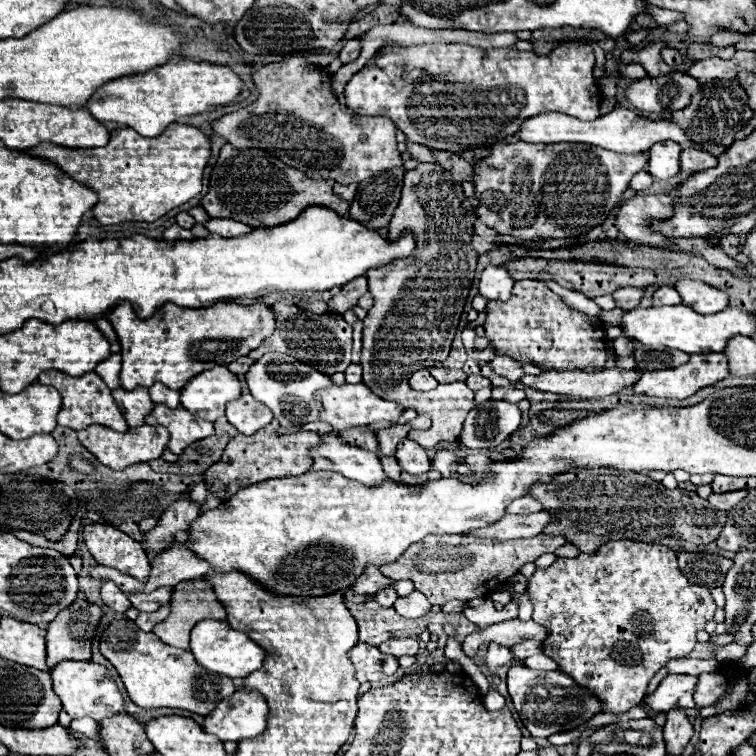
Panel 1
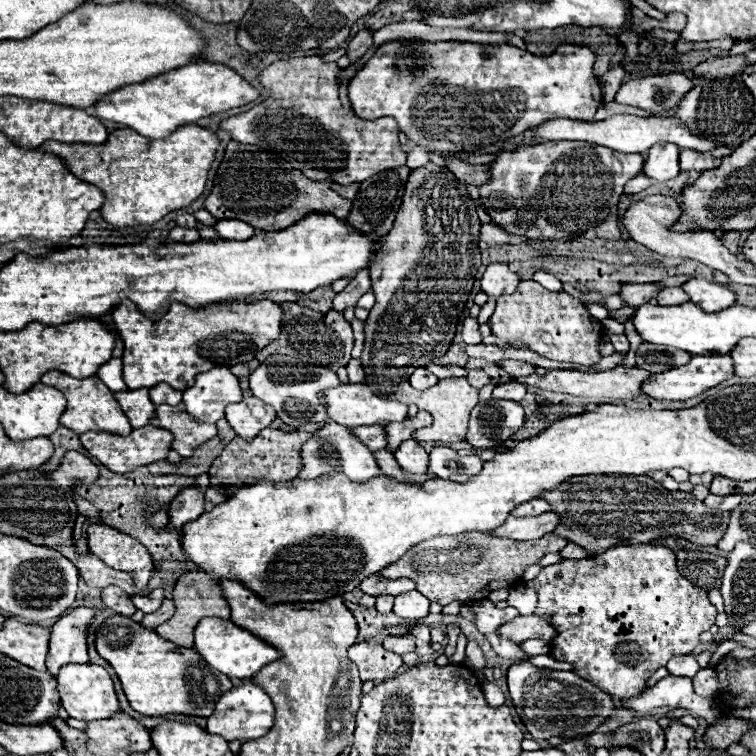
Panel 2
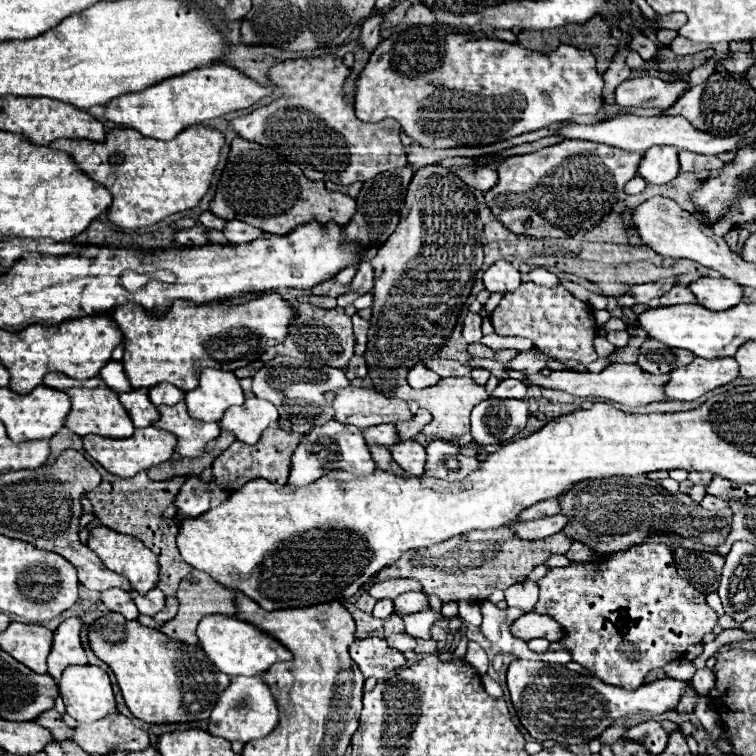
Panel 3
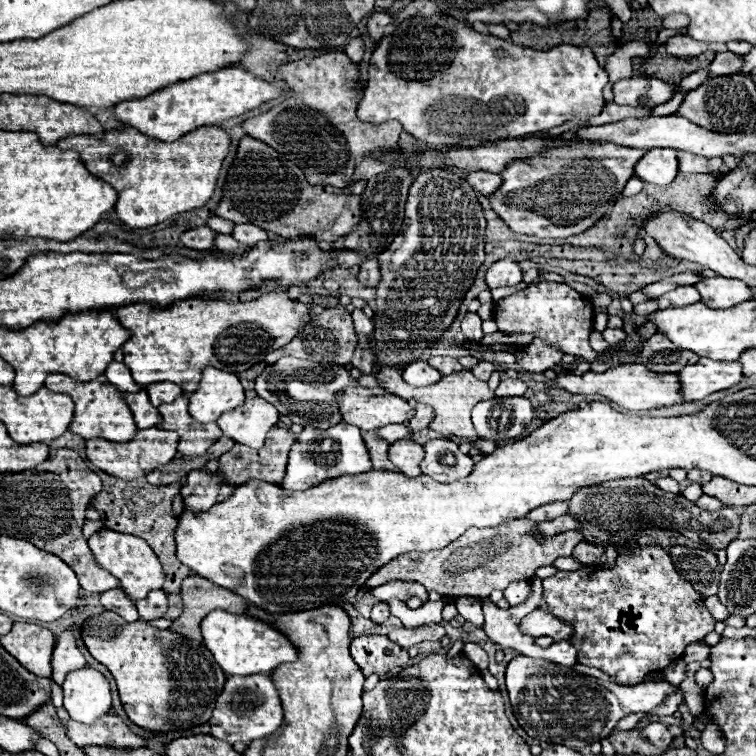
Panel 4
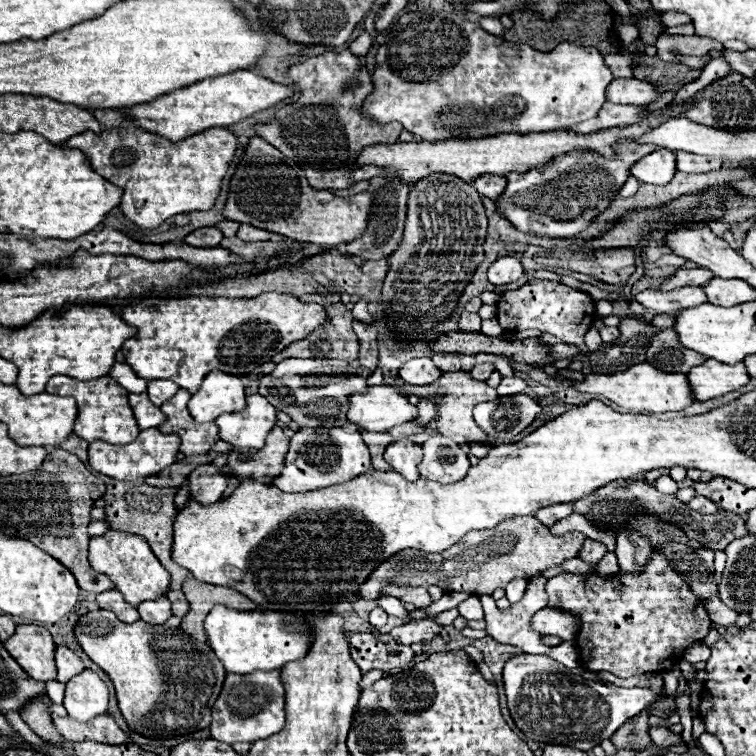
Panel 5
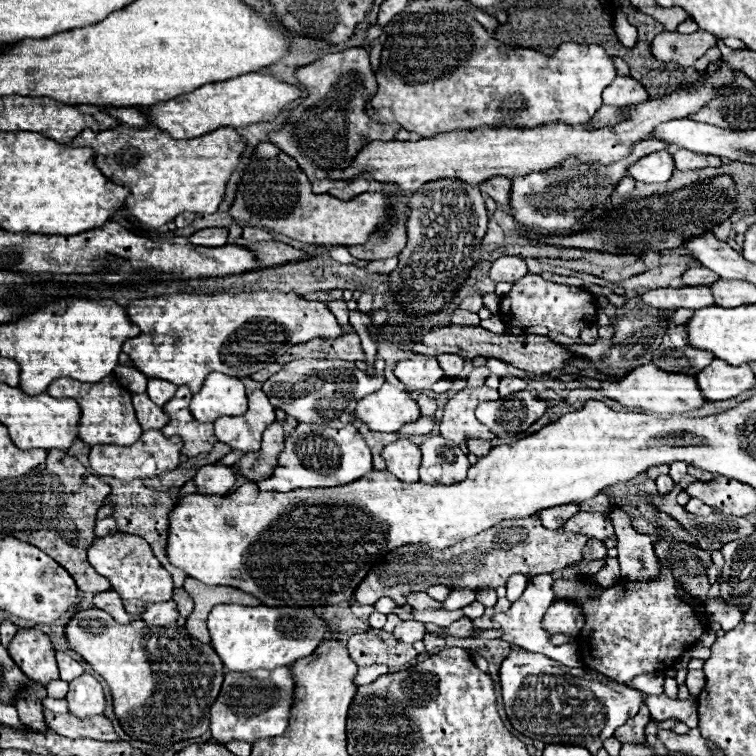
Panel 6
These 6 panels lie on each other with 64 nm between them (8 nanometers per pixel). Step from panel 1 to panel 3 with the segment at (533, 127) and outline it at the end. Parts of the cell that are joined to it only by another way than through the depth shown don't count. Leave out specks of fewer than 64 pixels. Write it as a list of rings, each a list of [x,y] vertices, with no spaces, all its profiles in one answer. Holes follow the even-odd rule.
[[[616,116],[592,126],[584,124],[566,124],[556,130],[556,136],[568,138],[568,140],[588,140],[588,142],[598,142],[606,146],[614,146],[620,150],[630,150],[630,152],[646,152],[652,146],[684,146],[684,150],[696,152],[696,154],[706,154],[706,156],[716,156],[720,152],[730,152],[738,150],[738,142],[742,136],[732,136],[732,138],[714,138],[710,134],[704,134],[700,130],[694,130],[686,118],[680,116]]]

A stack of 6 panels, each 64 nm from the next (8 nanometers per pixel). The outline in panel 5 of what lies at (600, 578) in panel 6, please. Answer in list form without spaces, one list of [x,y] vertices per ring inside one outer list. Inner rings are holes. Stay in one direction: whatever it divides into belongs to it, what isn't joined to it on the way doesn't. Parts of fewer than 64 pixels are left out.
[[[608,552],[600,562],[598,562],[598,574],[602,576],[608,576],[608,574],[614,574],[618,572],[618,560],[616,560],[616,554],[614,552]]]

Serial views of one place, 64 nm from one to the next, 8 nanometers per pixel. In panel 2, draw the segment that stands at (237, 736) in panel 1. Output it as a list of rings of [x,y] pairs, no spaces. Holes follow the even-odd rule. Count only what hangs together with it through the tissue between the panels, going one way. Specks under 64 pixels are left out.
[[[246,682],[242,686],[232,688],[218,700],[214,714],[208,718],[206,730],[210,734],[222,736],[228,742],[232,742],[232,740],[244,742],[244,740],[256,740],[256,738],[264,736],[272,728],[272,722],[274,722],[274,706],[272,706],[270,696],[264,690],[260,690],[260,686]]]

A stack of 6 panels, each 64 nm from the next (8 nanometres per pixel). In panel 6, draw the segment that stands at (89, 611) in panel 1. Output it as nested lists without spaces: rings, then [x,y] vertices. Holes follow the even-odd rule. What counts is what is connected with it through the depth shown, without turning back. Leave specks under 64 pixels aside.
[[[56,652],[56,660],[58,660],[58,668],[60,668],[60,680],[70,682],[74,678],[78,678],[80,674],[84,674],[84,666],[82,662],[76,662],[74,658],[70,658],[66,652]]]

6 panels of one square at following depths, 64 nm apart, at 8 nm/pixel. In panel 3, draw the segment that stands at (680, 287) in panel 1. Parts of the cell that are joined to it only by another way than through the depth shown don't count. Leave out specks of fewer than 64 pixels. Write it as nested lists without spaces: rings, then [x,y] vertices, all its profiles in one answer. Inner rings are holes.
[[[698,278],[688,284],[692,294],[696,296],[696,302],[712,312],[720,312],[724,308],[732,308],[740,304],[742,298],[742,286],[736,282],[730,282],[726,278]]]

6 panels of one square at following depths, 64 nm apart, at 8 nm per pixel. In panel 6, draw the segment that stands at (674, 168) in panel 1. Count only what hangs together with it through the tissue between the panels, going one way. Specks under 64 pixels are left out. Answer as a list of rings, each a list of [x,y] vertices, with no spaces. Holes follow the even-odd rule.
[[[668,150],[652,152],[628,168],[628,176],[644,184],[662,184],[672,178],[674,160]]]

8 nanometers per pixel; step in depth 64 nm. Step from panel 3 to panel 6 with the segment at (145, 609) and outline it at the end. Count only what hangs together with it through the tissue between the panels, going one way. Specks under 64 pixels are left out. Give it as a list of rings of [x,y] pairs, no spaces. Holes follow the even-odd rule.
[[[172,600],[168,602],[152,602],[146,606],[146,610],[140,614],[140,618],[152,626],[168,626],[176,622],[178,610]]]

